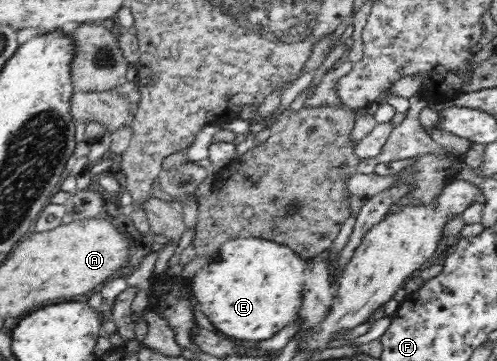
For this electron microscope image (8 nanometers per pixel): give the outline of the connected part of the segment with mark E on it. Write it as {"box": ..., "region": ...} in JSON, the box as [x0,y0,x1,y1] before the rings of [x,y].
{"box":[188,236,306,342],"region":[[[237,236],[225,241],[213,259],[188,281],[199,310],[217,332],[235,342],[262,341],[297,319],[302,304],[305,263],[306,259],[288,246],[259,237]]]}

